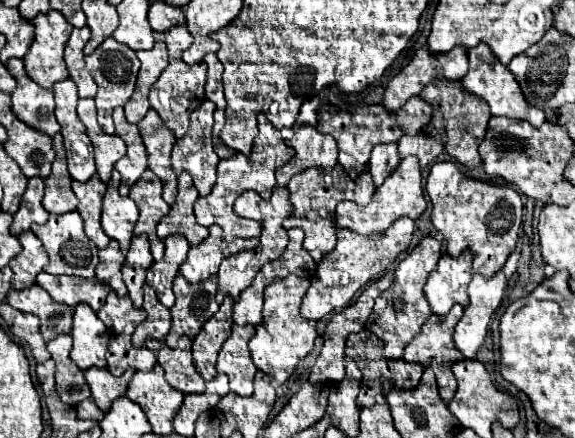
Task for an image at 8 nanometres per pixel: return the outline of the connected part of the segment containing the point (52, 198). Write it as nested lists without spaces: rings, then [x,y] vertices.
[[[57,133],[53,137],[53,149],[55,149],[55,161],[51,175],[45,179],[45,195],[43,195],[43,207],[51,215],[61,215],[77,209],[77,197],[71,191],[71,175],[67,171],[67,159],[63,149],[63,137]]]

